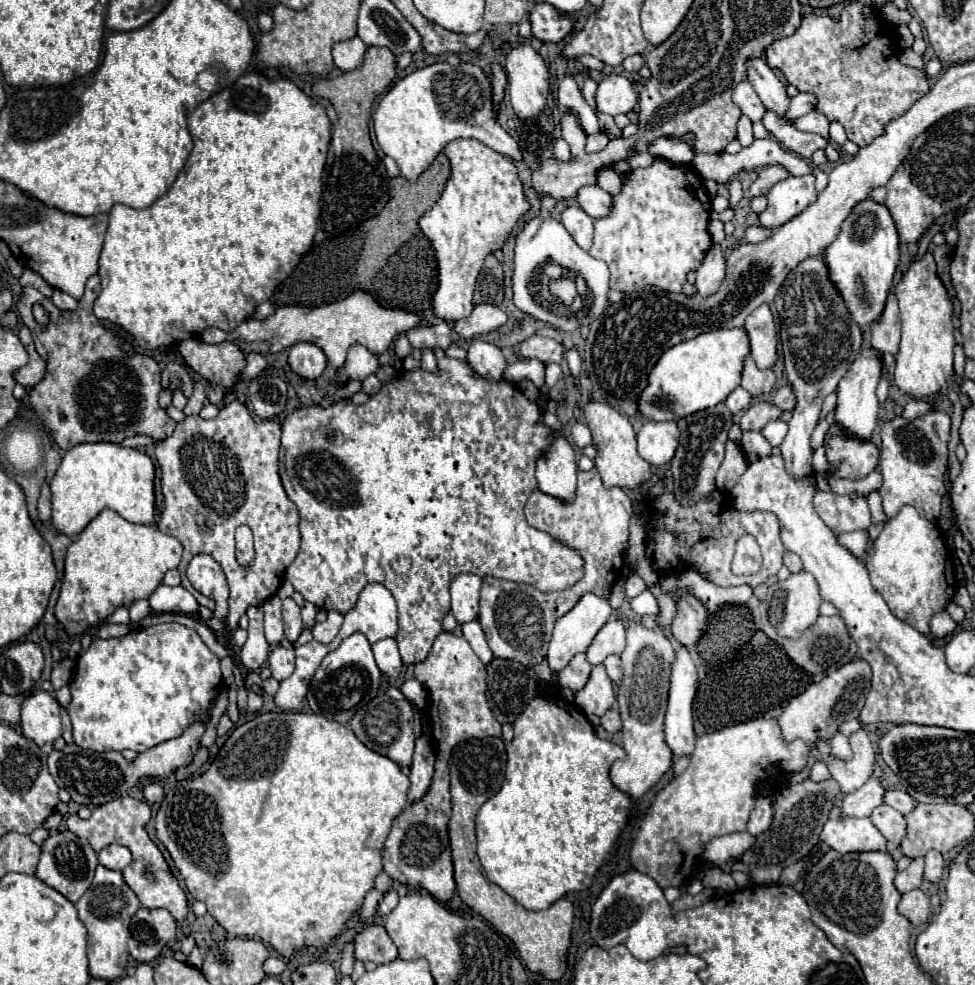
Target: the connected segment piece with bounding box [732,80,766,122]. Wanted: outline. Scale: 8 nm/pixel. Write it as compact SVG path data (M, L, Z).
M744 80L734 88L732 94L734 104L742 110L742 114L746 114L752 122L760 122L762 116L766 114L766 106L762 104L760 96L754 92L754 88Z

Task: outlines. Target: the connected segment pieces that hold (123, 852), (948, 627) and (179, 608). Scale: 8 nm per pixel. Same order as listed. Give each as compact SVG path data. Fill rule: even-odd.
M112 844L98 852L98 862L110 870L124 870L132 862L132 854L128 848L120 844Z
M944 610L940 614L936 614L930 622L930 628L932 628L932 636L934 638L944 638L946 634L952 634L956 630L956 622L950 618L950 614Z
M160 584L150 596L150 606L156 612L176 612L176 614L196 614L200 604L182 586Z

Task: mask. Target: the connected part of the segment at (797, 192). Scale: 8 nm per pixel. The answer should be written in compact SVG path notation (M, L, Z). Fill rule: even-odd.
M788 176L786 180L772 186L768 192L768 208L758 216L764 228L776 228L786 224L816 200L814 176Z

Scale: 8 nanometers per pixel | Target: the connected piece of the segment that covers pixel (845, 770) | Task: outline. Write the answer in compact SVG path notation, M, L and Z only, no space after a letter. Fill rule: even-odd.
M862 728L850 736L850 744L854 750L854 758L850 762L828 766L842 794L850 794L858 790L872 776L874 764L876 764L876 752Z

